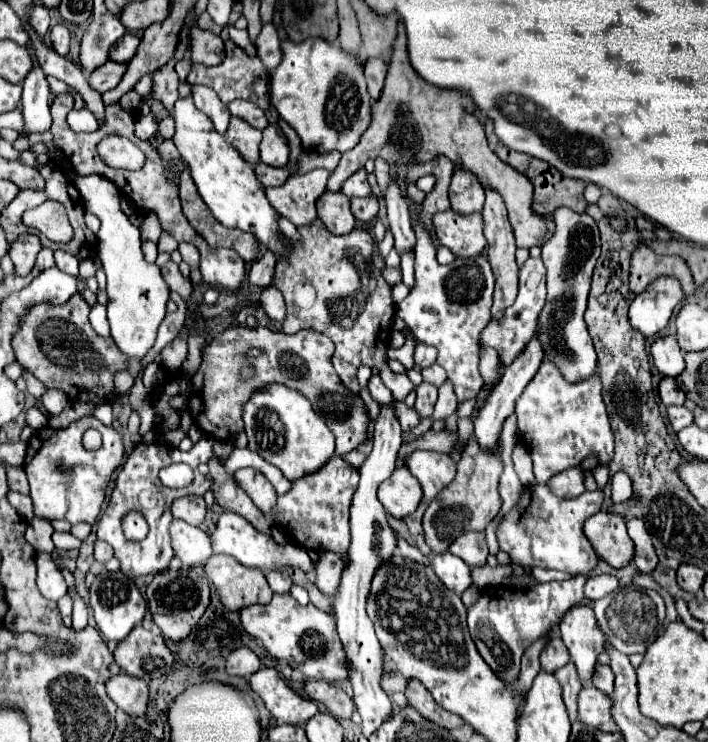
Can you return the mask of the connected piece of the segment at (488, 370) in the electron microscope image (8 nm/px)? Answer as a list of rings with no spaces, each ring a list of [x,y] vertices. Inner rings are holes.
[[[482,345],[482,353],[480,353],[480,373],[484,377],[486,383],[496,383],[498,381],[498,365],[500,365],[500,359],[498,359],[498,353],[488,347],[488,345]]]

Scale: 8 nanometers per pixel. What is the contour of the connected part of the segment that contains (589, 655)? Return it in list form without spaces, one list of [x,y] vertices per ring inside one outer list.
[[[590,605],[572,607],[560,621],[560,637],[570,651],[572,663],[584,685],[590,683],[596,657],[604,651],[604,633],[596,625],[596,617]]]

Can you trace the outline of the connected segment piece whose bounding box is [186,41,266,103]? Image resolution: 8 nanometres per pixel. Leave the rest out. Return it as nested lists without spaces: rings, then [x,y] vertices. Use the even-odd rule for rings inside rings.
[[[232,41],[226,43],[226,59],[216,67],[192,63],[188,73],[190,85],[206,85],[218,93],[224,103],[234,99],[252,99],[252,83],[266,71],[260,59],[250,59]]]

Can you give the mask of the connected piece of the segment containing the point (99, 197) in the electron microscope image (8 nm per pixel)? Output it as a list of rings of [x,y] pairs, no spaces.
[[[72,173],[72,181],[82,195],[84,209],[100,219],[98,231],[98,259],[108,277],[108,321],[110,335],[118,349],[128,359],[142,361],[150,347],[156,341],[156,331],[160,321],[166,315],[168,301],[168,285],[164,283],[160,269],[144,261],[140,249],[140,231],[128,219],[128,215],[120,207],[120,191],[118,187],[102,175],[78,175]]]

